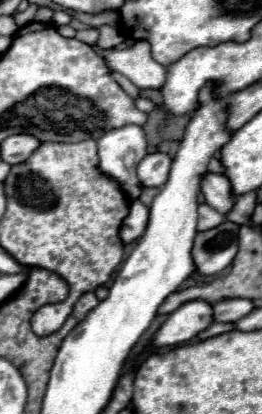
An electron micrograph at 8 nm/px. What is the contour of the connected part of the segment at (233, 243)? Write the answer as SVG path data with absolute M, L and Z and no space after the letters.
M224 220L216 228L198 232L192 248L192 258L200 274L218 274L232 264L238 252L238 230L238 224Z

